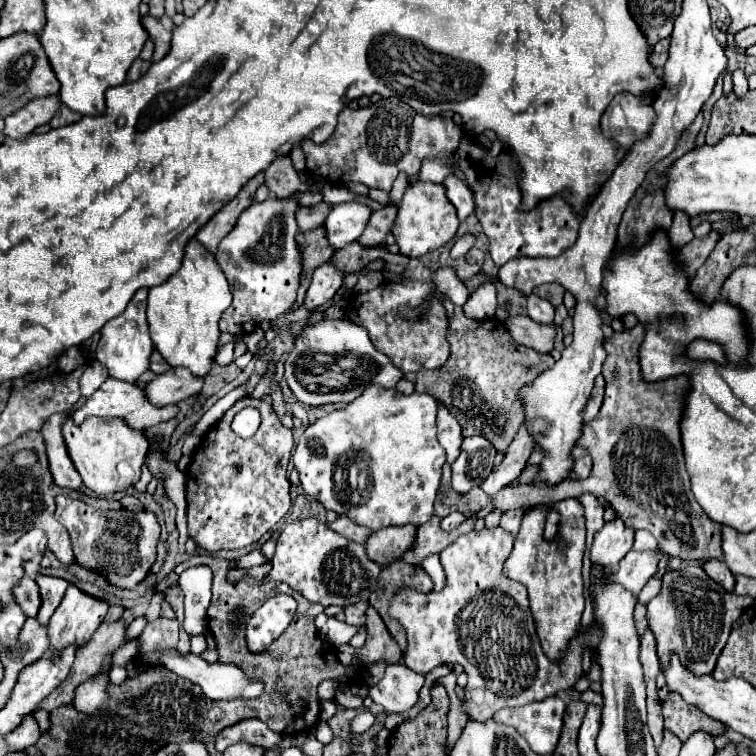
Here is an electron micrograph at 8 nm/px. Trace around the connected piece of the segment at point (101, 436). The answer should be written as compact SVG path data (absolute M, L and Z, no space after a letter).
M68 417L62 425L62 435L68 447L68 455L82 477L82 483L96 497L126 491L140 479L140 467L144 465L150 447L142 431L130 429L124 421L118 419L90 417L82 425L74 425L74 421Z

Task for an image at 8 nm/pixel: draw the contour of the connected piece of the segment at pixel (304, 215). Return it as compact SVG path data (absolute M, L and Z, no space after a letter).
M318 203L314 207L300 207L298 213L296 213L296 219L298 219L298 227L300 231L310 231L310 229L316 229L324 223L326 215L330 213L330 205L328 203Z

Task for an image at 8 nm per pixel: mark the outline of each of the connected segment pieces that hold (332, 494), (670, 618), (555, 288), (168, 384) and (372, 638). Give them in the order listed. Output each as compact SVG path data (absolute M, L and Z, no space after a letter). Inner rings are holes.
M370 383L370 385L364 389L364 393L362 393L356 401L352 401L350 405L346 405L344 409L338 409L338 411L332 411L332 413L320 417L316 423L308 425L306 431L302 433L302 437L300 437L300 441L298 441L298 445L296 445L296 449L294 449L292 459L294 459L294 465L296 465L298 473L300 473L300 483L302 483L302 487L304 487L304 493L310 495L312 499L320 501L326 509L330 509L330 511L334 511L334 513L338 513L338 515L346 515L346 517L352 519L354 523L364 525L364 527L368 527L368 529L372 529L372 531L378 531L378 529L384 529L384 527L392 527L392 525L408 525L408 523L410 523L410 525L416 525L416 527L418 527L418 525L424 525L424 523L432 517L432 505L434 505L436 491L438 491L438 485L440 485L442 465L444 465L444 461L446 461L444 449L440 447L440 443L438 443L438 439L436 439L436 411L438 411L438 405L436 405L434 397L430 397L428 393L416 393L416 391L414 391L412 395L402 395L402 393L398 393L396 389L384 389L384 387L380 387L380 385ZM342 459L344 459L344 465L348 465L348 459L354 461L354 463L356 463L356 459L358 459L356 467L358 467L358 471L360 471L360 475L362 475L356 489L350 489L350 485L344 481L344 485L346 485L346 499L338 499L336 477L334 477L336 465L338 465Z
M700 565L682 567L678 571L668 571L662 577L662 591L648 603L648 627L652 629L658 643L660 667L668 667L668 659L676 653L692 673L710 675L714 671L716 659L724 649L732 623L742 615L746 607L754 603L752 597L740 597L736 593L724 591L716 581L712 581Z
M548 283L548 285L540 285L540 287L536 287L536 289L534 289L534 295L544 297L544 299L548 299L554 307L558 307L558 305L562 303L564 289L562 289L560 285L556 285L556 283Z
M172 367L168 373L156 375L152 381L146 383L144 395L152 405L164 407L172 403L180 403L192 395L196 395L202 389L202 379L194 377L184 367Z
M372 605L366 607L366 643L360 649L354 649L352 645L340 645L338 647L338 659L344 667L350 667L354 661L358 661L362 667L376 665L380 661L388 665L396 665L402 661L402 651L388 633L384 621L372 609Z

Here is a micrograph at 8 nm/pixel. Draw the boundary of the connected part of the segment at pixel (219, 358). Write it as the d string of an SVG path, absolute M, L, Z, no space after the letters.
M229 342L220 347L216 354L215 361L221 366L226 366L232 363L235 360L233 356L234 347L234 342Z

